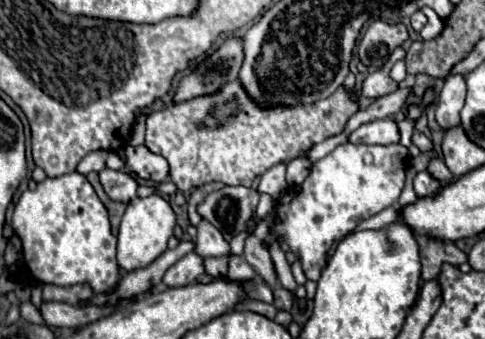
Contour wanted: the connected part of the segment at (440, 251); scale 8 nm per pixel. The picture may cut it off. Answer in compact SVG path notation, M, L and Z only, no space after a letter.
M428 241L426 247L420 249L420 261L422 261L422 279L432 281L440 273L442 263L460 265L460 263L466 263L468 257L454 243Z

